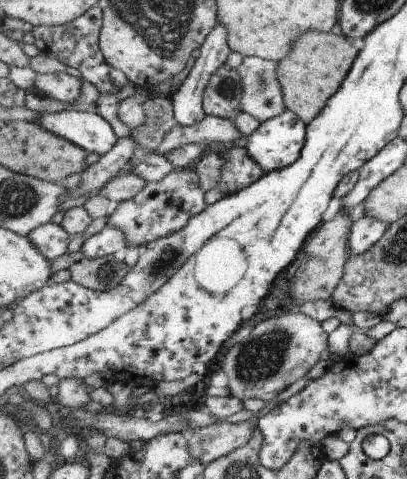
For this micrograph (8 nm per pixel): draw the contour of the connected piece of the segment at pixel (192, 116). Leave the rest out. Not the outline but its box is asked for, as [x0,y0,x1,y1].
[172,23,232,126]

